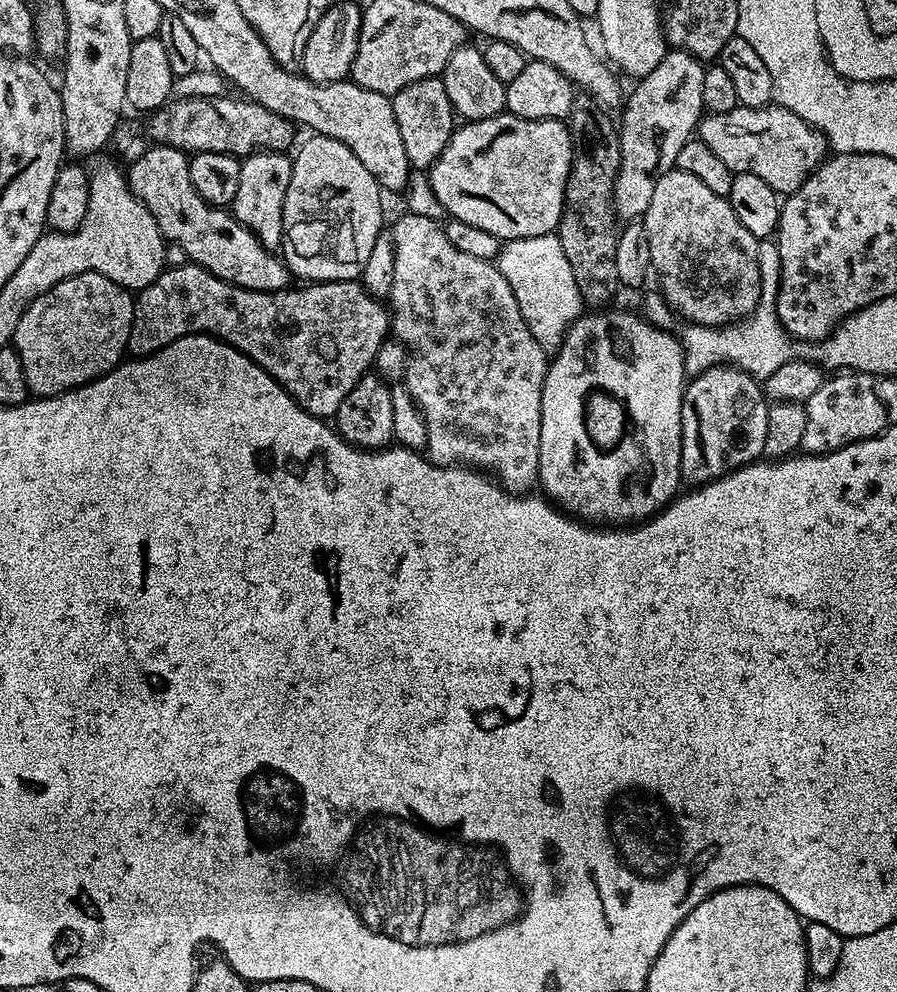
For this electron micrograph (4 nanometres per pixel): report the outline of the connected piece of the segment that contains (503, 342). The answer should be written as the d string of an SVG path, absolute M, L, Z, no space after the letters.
M412 212L409 216L404 216L397 222L396 226L391 229L392 241L396 246L396 258L394 262L394 286L390 293L390 332L395 339L399 340L405 348L408 349L410 355L408 358L408 366L404 374L403 383L408 385L412 397L416 399L416 404L420 407L420 412L424 415L426 428L428 430L428 446L426 449L427 455L431 457L435 463L441 466L471 466L477 470L487 470L493 477L498 478L499 483L503 485L509 492L517 494L528 494L537 487L538 477L540 474L540 435L542 434L542 386L544 379L548 373L550 363L549 353L542 350L542 346L538 346L538 342L534 338L534 334L530 334L530 326L526 326L526 318L522 318L522 310L518 306L518 298L514 298L514 290L510 288L510 282L506 282L506 278L497 270L495 263L491 260L483 260L482 258L474 258L474 254L466 254L460 250L458 246L454 246L454 242L450 242L444 232L444 224L441 221L431 220L428 216L419 216L418 213Z

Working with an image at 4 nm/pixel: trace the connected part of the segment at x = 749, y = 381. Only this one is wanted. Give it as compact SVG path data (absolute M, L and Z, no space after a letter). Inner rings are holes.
M718 364L700 375L693 375L687 381L682 398L682 458L680 475L689 485L709 484L741 468L743 464L754 464L764 456L766 446L766 422L770 401L761 381L755 380L749 372L733 368L731 364Z

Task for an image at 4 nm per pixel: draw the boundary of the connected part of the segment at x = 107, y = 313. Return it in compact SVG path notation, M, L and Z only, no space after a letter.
M97 272L66 278L58 282L58 286L46 290L46 294L30 302L12 335L12 344L22 362L22 374L26 374L29 393L36 398L57 396L72 388L81 388L112 371L125 359L133 318L133 293Z

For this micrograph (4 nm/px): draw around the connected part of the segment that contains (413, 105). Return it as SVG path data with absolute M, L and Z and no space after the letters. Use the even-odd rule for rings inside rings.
M440 78L419 80L397 92L391 97L391 102L396 121L402 130L406 156L413 169L431 169L433 162L442 154L442 150L446 150L458 124L458 115L456 109L452 107L446 86Z

